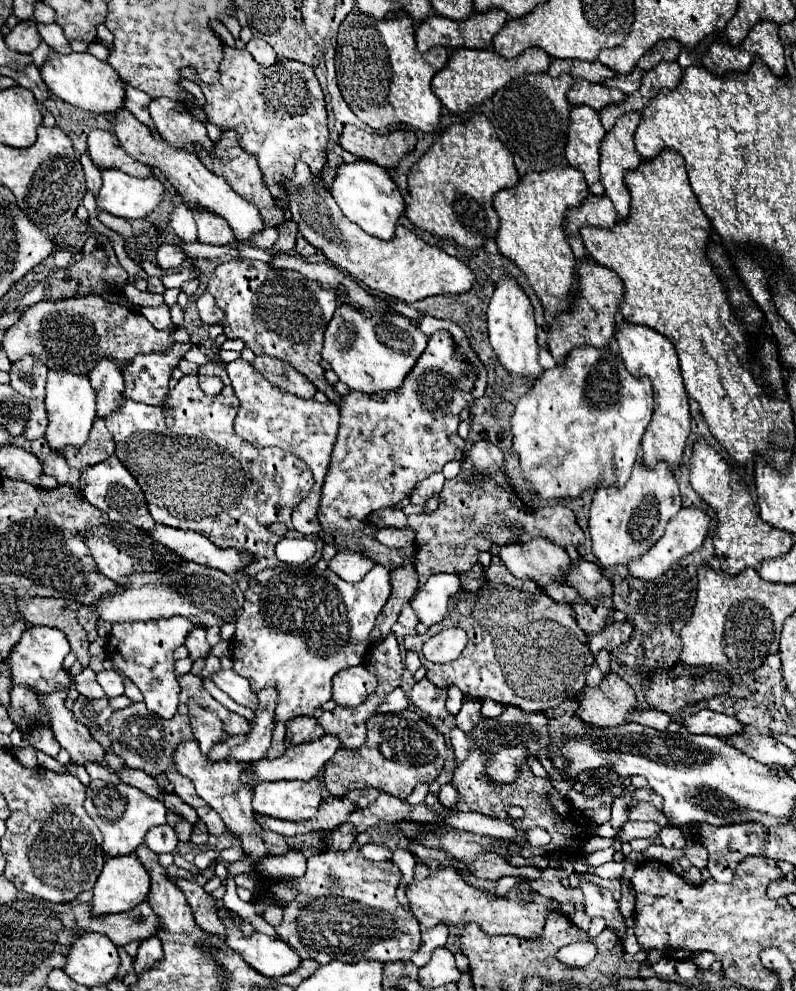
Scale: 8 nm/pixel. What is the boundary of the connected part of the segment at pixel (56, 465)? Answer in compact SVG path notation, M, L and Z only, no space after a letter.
M44 436L30 442L30 452L40 460L44 474L54 476L58 480L58 484L68 482L68 484L72 484L74 490L80 490L78 488L80 472L76 468L68 466L68 462L64 458L64 452L52 452L52 448L48 448L48 440L44 440Z

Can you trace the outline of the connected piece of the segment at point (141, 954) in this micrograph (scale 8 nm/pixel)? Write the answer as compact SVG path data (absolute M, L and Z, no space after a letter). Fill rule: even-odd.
M150 936L150 938L142 940L140 948L138 948L138 954L136 954L136 962L134 962L136 972L140 974L146 968L154 966L156 960L160 960L160 956L162 956L162 944L160 944L158 936Z

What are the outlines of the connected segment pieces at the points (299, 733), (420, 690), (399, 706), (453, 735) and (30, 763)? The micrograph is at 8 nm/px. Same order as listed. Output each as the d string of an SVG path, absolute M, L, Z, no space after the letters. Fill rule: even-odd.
M300 716L300 718L294 718L286 724L286 738L290 740L290 746L308 744L312 740L318 740L320 736L324 736L324 730L316 722L316 718Z
M422 678L420 682L416 682L412 686L410 702L426 718L440 718L440 720L444 720L448 716L448 710L444 706L444 702L446 702L446 690L434 686L428 678Z
M396 688L394 692L390 692L386 698L384 698L384 702L378 706L378 712L400 712L400 710L404 710L404 708L408 708L408 698L406 698L406 694L400 690L400 688Z
M454 728L450 732L450 742L452 742L452 748L454 748L456 762L460 764L460 760L466 760L468 752L472 750L472 736L466 736L466 732L462 732L460 728Z
M10 747L9 750L20 760L22 765L26 766L27 768L33 768L37 766L37 755L36 749L32 747L27 748L19 748L17 747Z

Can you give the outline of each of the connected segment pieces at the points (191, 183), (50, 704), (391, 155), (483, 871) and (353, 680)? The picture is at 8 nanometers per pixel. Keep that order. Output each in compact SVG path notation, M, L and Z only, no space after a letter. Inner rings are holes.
M126 108L124 112L120 112L120 116L112 116L112 132L116 134L116 138L120 140L122 148L136 160L140 160L146 166L156 166L160 168L168 182L180 192L180 196L184 198L184 202L188 204L188 208L210 208L212 212L220 214L222 218L226 218L226 222L230 224L236 240L248 240L254 232L262 230L262 218L258 214L258 208L252 206L250 202L246 202L244 198L240 198L224 178L216 176L214 172L210 172L200 158L194 152L188 152L186 148L176 148L172 144L166 144L164 140L156 140L152 136L152 130L144 124L140 124Z
M36 692L40 698L40 704L48 710L50 722L52 722L52 732L56 740L60 742L62 748L70 752L72 762L84 764L86 760L100 762L104 760L106 752L102 746L90 736L88 728L80 722L76 722L72 710L68 710L66 704L66 692L52 692L52 694L42 694Z
M344 126L340 146L356 158L370 160L382 168L396 168L400 160L416 148L416 136L410 130L396 130L390 134L364 132L356 126Z
M496 853L483 854L476 858L472 866L468 866L476 876L482 879L498 880L504 876L523 877L527 879L537 879L541 875L541 870L533 866L514 867L505 862Z
M364 666L344 668L332 680L332 698L340 706L358 706L376 690L376 676Z

